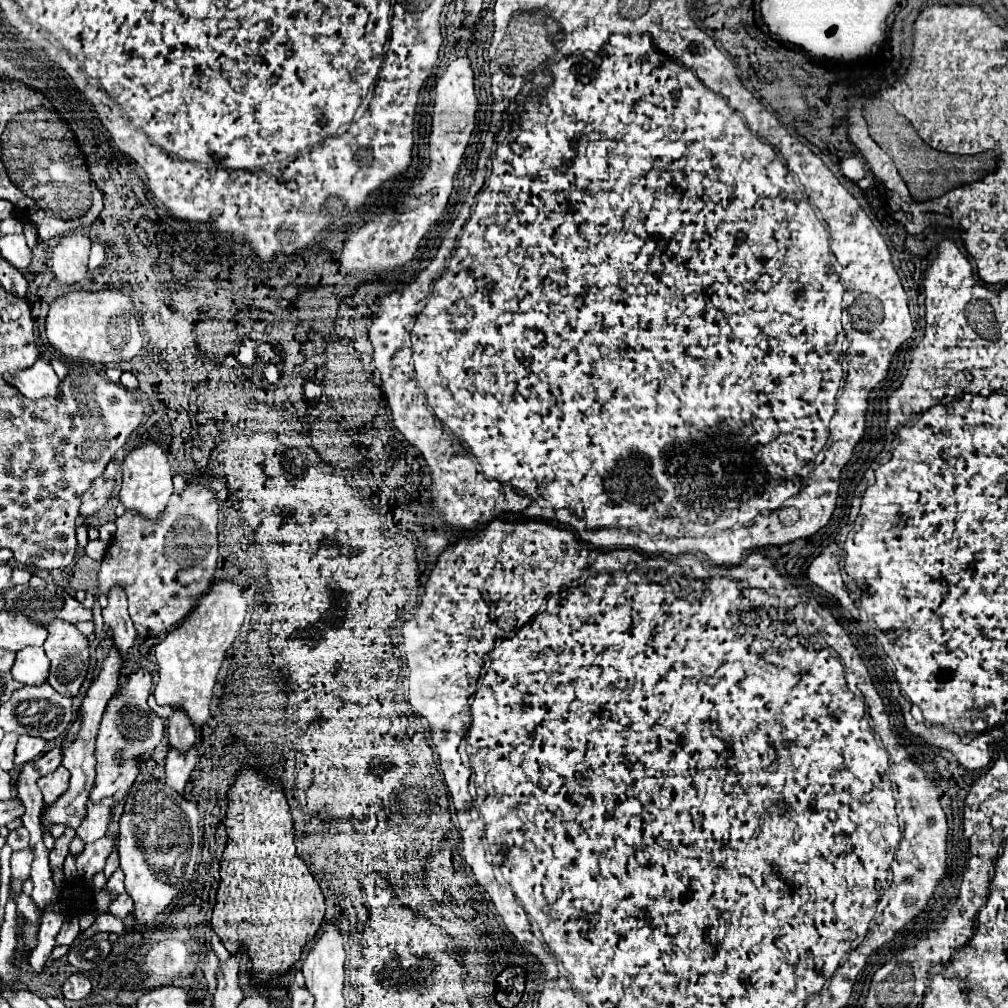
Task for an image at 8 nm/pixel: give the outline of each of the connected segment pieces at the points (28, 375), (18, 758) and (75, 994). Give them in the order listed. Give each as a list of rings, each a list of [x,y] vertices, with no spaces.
[[[39,358],[31,368],[21,370],[13,376],[13,386],[27,398],[41,400],[41,398],[57,398],[59,396],[59,384],[55,370],[51,364],[43,358]]]
[[[21,734],[19,742],[17,742],[17,750],[15,750],[15,766],[21,768],[23,764],[41,756],[43,750],[45,750],[45,740],[43,738],[33,738],[29,734]]]
[[[73,974],[71,978],[65,980],[61,990],[63,990],[63,996],[69,998],[69,1000],[83,1000],[91,992],[91,984],[89,984],[89,980],[85,976]]]

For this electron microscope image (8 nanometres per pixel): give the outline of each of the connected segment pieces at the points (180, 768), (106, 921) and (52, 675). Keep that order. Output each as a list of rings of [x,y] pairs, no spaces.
[[[171,748],[165,762],[165,782],[179,794],[183,794],[183,788],[191,776],[191,770],[197,764],[197,750],[191,748],[189,752],[181,754],[179,750]]]
[[[107,911],[105,914],[98,916],[94,924],[83,933],[83,940],[89,939],[93,934],[102,931],[122,935],[124,933],[124,924]]]
[[[53,620],[49,626],[49,636],[43,644],[49,660],[51,660],[51,670],[49,670],[49,678],[47,682],[63,696],[75,696],[81,688],[81,682],[87,676],[87,668],[89,668],[89,640],[69,622],[65,620]]]

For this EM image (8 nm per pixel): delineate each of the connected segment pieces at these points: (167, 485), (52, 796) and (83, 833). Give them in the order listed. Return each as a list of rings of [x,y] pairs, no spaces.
[[[147,442],[145,446],[131,450],[123,460],[123,486],[121,486],[119,498],[127,510],[141,514],[141,518],[149,518],[151,522],[157,522],[157,518],[161,518],[173,494],[171,478],[173,478],[173,472],[169,468],[165,452],[157,444]]]
[[[59,766],[55,772],[43,776],[37,780],[37,786],[39,790],[43,792],[43,798],[45,798],[45,804],[51,804],[55,802],[63,792],[65,788],[69,786],[69,770],[65,770],[63,766]]]
[[[107,798],[101,804],[87,802],[87,818],[77,828],[77,836],[85,844],[95,842],[95,840],[99,840],[99,838],[105,836],[105,830],[107,830],[109,818],[111,818],[111,806],[113,806],[113,798]]]

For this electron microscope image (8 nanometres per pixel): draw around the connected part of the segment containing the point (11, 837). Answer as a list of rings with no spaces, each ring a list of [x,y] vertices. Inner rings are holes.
[[[19,826],[17,830],[11,830],[7,834],[7,846],[11,846],[11,850],[21,850],[29,846],[29,832],[25,830],[25,826]]]

